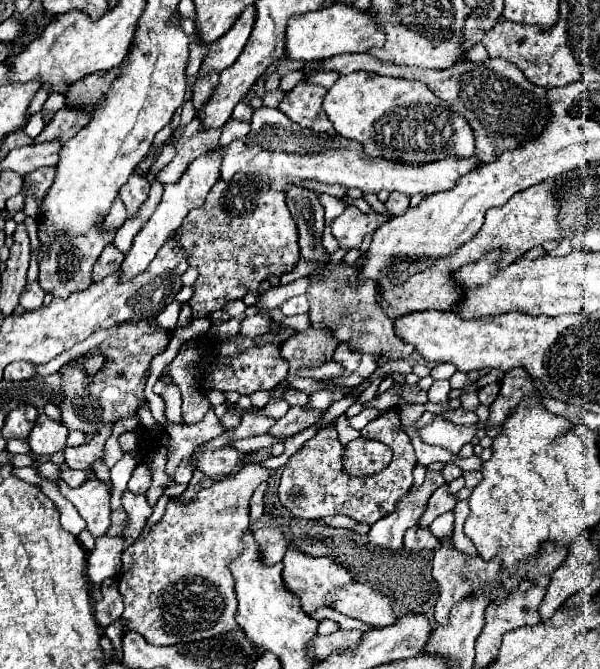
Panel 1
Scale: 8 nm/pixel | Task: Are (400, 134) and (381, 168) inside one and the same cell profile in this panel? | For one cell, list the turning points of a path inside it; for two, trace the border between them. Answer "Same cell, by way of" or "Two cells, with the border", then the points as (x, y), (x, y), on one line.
Two cells, with the border (339, 133), (342, 137), (347, 137), (349, 140), (359, 141), (364, 145), (365, 152), (372, 157), (385, 157), (389, 160), (421, 165), (451, 156)

